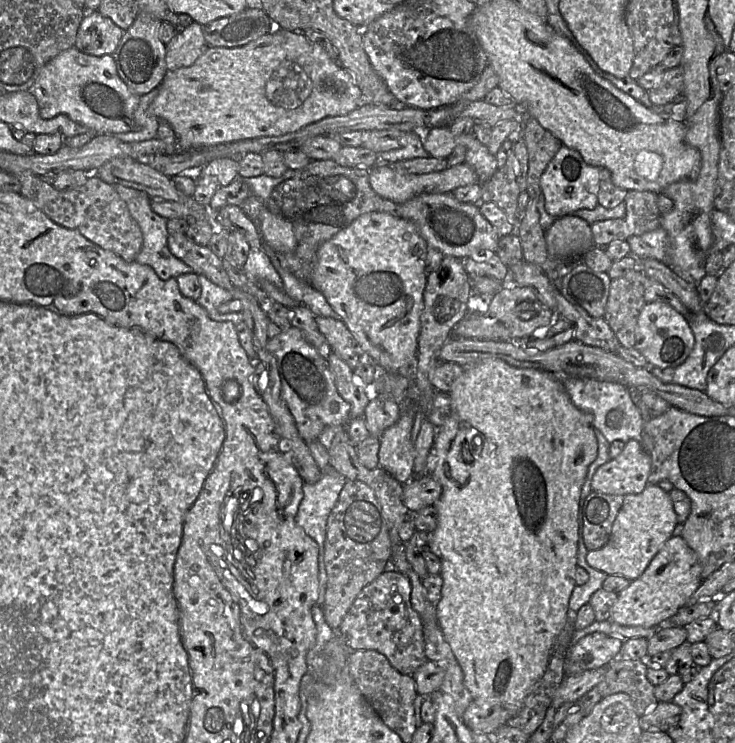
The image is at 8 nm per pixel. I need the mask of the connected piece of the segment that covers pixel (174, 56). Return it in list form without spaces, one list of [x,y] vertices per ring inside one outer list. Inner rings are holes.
[[[194,21],[182,33],[166,44],[166,66],[175,71],[193,65],[203,55],[209,45],[204,35],[204,26]]]

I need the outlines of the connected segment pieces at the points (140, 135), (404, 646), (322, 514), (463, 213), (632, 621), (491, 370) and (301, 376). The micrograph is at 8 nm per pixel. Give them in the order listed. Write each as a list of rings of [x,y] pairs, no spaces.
[[[160,88],[153,89],[140,97],[138,107],[134,112],[136,124],[140,127],[137,131],[118,133],[114,136],[124,142],[141,142],[156,139],[158,137],[158,118],[149,114],[149,107],[159,94]]]
[[[397,570],[383,571],[358,594],[337,631],[352,651],[376,650],[400,673],[411,675],[428,659],[424,652],[423,623],[411,603],[411,585]]]
[[[331,467],[331,469],[322,472],[320,479],[316,483],[304,482],[303,498],[295,517],[296,523],[318,545],[319,595],[317,604],[321,606],[324,604],[327,584],[324,560],[327,520],[346,481],[347,479],[340,472]]]
[[[421,193],[401,204],[402,216],[412,221],[429,248],[435,248],[444,256],[465,261],[484,257],[484,251],[495,253],[500,236],[481,214],[478,204],[458,201],[451,193]]]
[[[682,536],[669,538],[643,574],[618,593],[610,620],[623,626],[658,627],[683,607],[702,583],[702,566]]]
[[[499,358],[484,359],[464,368],[449,392],[451,411],[445,423],[437,428],[428,471],[442,487],[440,498],[433,504],[438,512],[437,527],[429,534],[428,542],[428,546],[441,561],[440,575],[443,579],[436,615],[444,639],[462,669],[464,686],[473,701],[478,705],[517,706],[520,711],[532,687],[546,672],[555,653],[556,640],[567,626],[569,600],[576,586],[580,495],[589,465],[598,453],[594,417],[573,404],[557,374],[533,368],[518,368]]]
[[[283,328],[280,334],[268,340],[266,348],[276,358],[281,397],[305,442],[318,440],[318,436],[327,426],[347,424],[351,418],[351,406],[338,393],[327,358],[306,340],[298,328]]]

